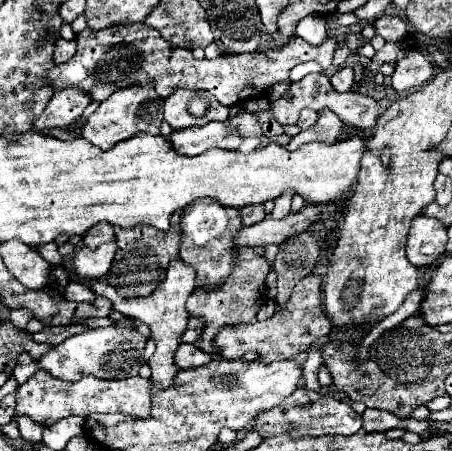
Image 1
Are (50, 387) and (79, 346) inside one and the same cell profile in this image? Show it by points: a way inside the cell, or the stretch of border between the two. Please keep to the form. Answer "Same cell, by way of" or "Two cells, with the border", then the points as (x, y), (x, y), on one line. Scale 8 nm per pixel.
Two cells, with the border (37, 368), (47, 370), (52, 376), (67, 380), (68, 382), (77, 382), (84, 376), (89, 375), (104, 380), (126, 379), (139, 376)

